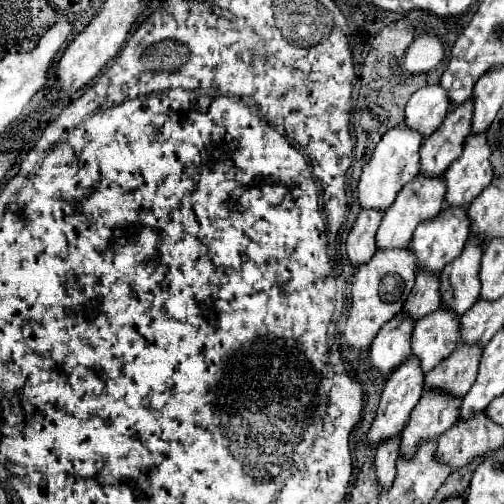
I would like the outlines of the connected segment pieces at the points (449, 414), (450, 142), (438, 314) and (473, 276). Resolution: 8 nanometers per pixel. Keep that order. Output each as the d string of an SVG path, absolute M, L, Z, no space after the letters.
M425 389L401 433L401 455L411 457L421 441L437 439L445 433L457 421L459 407L461 401L453 401L453 397L441 397L441 393L433 393L433 389Z
M473 97L461 109L451 109L437 131L421 145L421 173L437 177L461 155L469 135L469 113L473 113Z
M437 309L435 313L429 313L415 323L411 345L413 355L421 359L421 367L425 373L453 353L459 341L459 329L459 317L453 317L453 313L445 313L445 309Z
M469 239L463 253L445 265L441 271L443 307L463 315L479 299L481 281L477 281L477 273L481 271L483 247L481 241Z

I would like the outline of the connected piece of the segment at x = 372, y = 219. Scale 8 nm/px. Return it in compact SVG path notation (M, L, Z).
M361 209L361 213L347 237L347 255L353 265L363 265L375 255L375 251L377 251L375 233L381 225L381 219L383 219L383 213Z

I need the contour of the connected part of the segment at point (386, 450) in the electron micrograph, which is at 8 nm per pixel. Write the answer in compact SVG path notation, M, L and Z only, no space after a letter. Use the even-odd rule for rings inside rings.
M399 435L395 437L395 441L385 441L385 445L377 445L377 455L375 455L375 467L377 467L377 479L379 479L379 485L383 489L389 489L389 485L393 483L395 479L395 461L397 461L397 439Z

